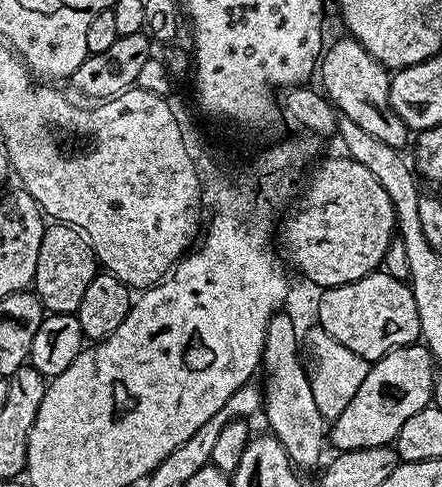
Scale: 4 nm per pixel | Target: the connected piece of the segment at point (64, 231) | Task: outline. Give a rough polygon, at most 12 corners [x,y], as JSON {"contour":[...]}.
{"contour":[[50,224],[32,290],[43,311],[77,314],[100,263],[82,231]]}

